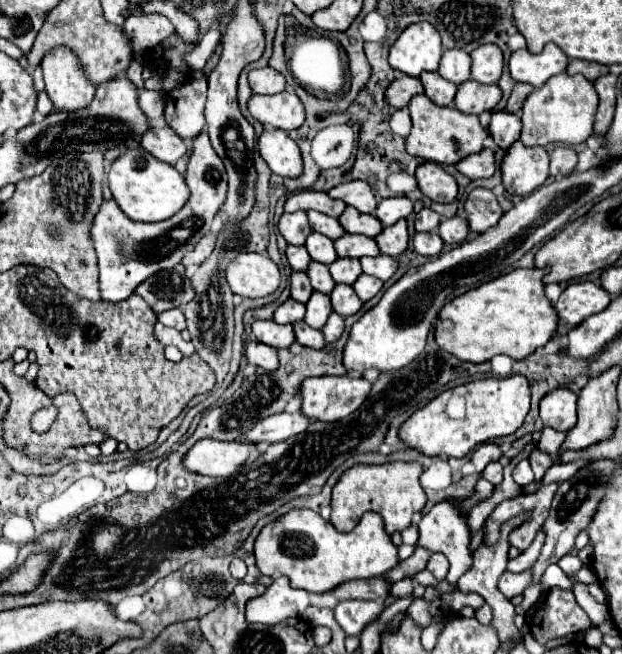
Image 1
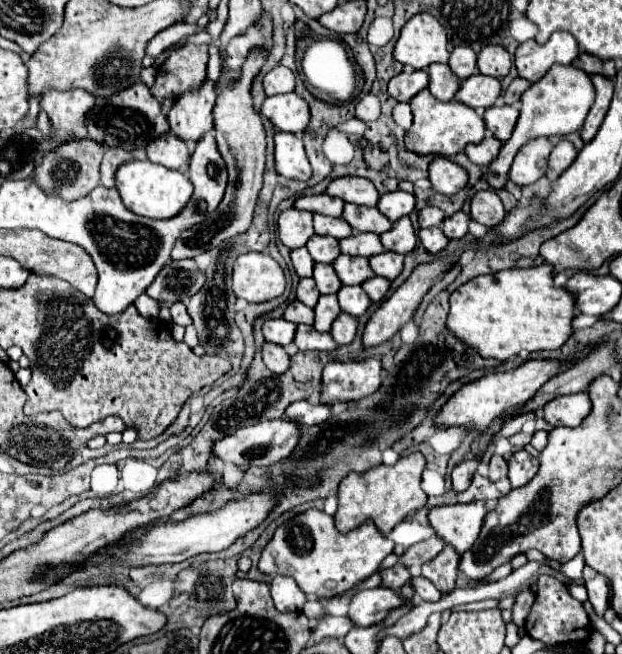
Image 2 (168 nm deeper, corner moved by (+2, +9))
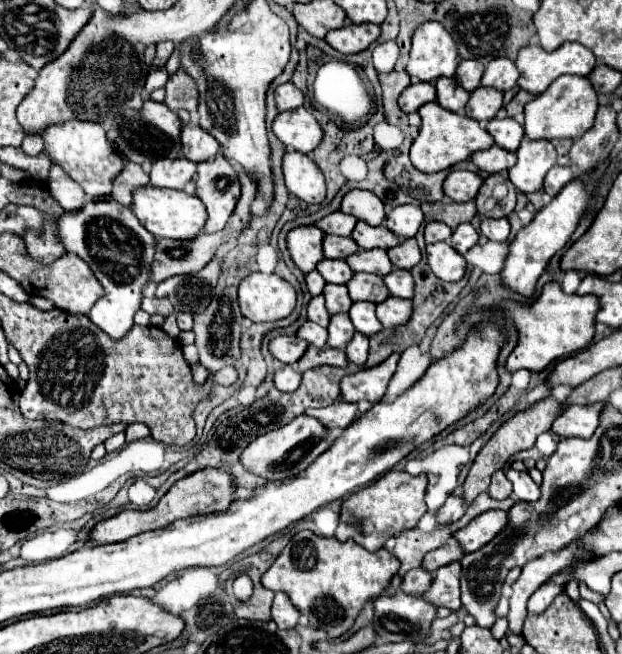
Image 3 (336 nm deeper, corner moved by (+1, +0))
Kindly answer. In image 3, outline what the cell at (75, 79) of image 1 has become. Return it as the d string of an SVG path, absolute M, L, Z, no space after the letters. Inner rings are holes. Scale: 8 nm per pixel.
M72 119L68 123L56 123L44 133L44 151L52 161L56 161L92 199L108 197L112 189L112 179L122 171L124 157L120 157L106 139L106 129L102 123L84 123Z

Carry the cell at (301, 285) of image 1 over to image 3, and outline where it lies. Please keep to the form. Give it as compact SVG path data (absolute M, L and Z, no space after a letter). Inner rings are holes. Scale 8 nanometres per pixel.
M322 295L310 299L310 303L308 303L308 319L314 321L314 323L318 323L318 325L322 325L322 327L328 325L330 313L324 307L324 297Z

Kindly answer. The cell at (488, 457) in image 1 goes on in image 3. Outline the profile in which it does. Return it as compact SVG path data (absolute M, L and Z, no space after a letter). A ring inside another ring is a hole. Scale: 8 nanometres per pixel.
M448 495L446 503L440 507L440 511L436 513L436 521L438 523L452 523L456 519L460 519L466 511L466 503L464 503L464 497L462 495Z

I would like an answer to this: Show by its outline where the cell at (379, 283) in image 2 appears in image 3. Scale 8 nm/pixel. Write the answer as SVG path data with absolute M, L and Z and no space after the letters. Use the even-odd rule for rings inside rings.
M390 295L384 303L376 305L376 315L384 327L394 327L394 325L406 323L410 313L412 313L410 299L400 299L400 297Z

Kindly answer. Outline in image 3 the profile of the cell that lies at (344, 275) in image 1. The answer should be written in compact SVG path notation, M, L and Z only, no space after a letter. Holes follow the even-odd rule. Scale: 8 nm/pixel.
M360 273L360 275L352 275L352 279L346 283L348 293L354 301L370 301L370 303L380 303L384 301L390 293L382 281L382 277L378 275L368 275L368 273Z

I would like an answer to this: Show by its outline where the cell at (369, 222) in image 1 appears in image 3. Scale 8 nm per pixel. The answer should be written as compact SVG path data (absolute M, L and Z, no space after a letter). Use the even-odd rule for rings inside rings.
M356 223L354 231L352 231L352 239L358 243L358 247L362 249L390 249L394 245L400 243L400 239L396 235L392 235L392 231L388 231L388 227L380 225L380 227L372 227L368 223Z

